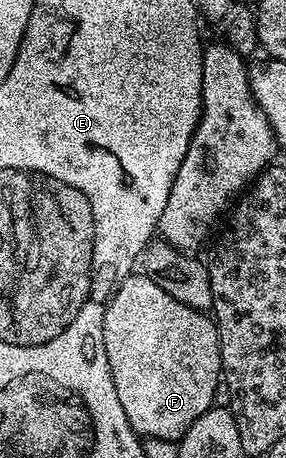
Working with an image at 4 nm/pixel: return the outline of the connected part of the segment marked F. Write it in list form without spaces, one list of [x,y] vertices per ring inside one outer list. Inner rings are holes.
[[[152,276],[129,277],[120,282],[113,290],[113,296],[109,299],[109,304],[105,307],[105,318],[103,319],[103,343],[107,351],[107,363],[111,367],[111,379],[115,383],[115,395],[119,395],[119,404],[123,407],[123,415],[127,415],[127,423],[142,438],[154,437],[155,439],[167,439],[168,441],[180,442],[182,435],[209,409],[214,408],[213,396],[217,393],[217,384],[220,386],[223,381],[221,372],[221,340],[217,334],[217,326],[208,312],[200,309],[187,307],[187,303],[179,303],[179,299],[171,299],[163,287],[159,287]]]

